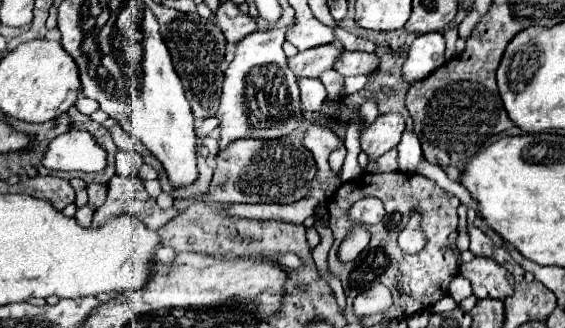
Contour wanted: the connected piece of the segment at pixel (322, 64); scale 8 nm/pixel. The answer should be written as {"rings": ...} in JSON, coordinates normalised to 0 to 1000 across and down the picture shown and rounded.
{"rings":[[[588,134],[581,140],[559,140],[556,152],[527,159],[520,177],[510,177],[513,213],[531,238],[563,238],[573,213],[584,213],[598,177],[602,152]]]}

